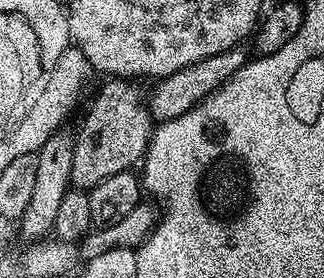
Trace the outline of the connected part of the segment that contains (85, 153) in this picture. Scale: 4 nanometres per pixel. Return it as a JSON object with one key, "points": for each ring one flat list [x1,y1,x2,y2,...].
{"points":[[107,78,102,82,83,125,75,132,71,182,84,190,105,182,109,174,134,169,147,153,153,131,151,110,145,103,145,92,135,85,138,83,127,78]]}

